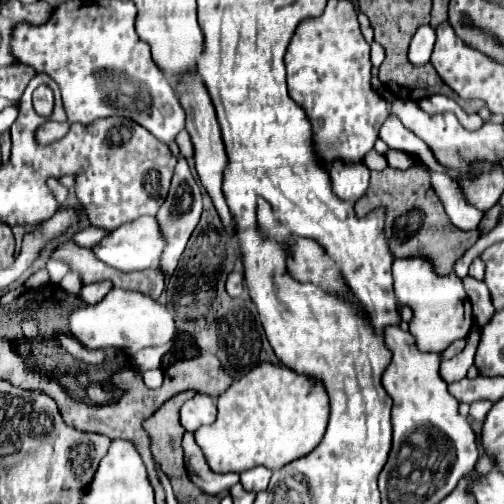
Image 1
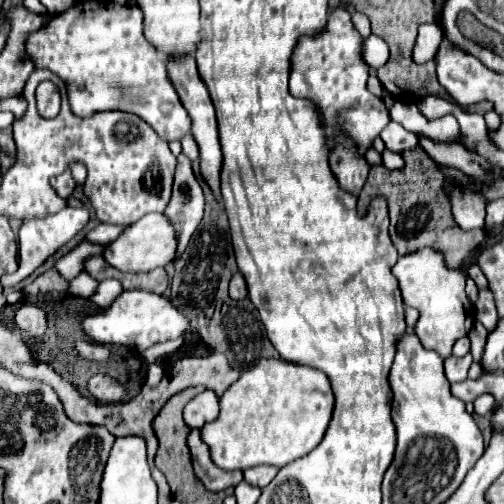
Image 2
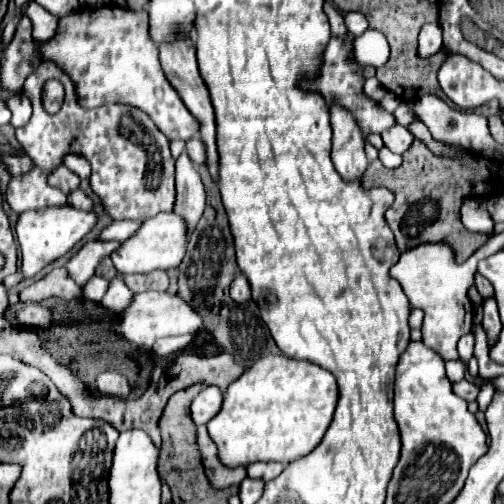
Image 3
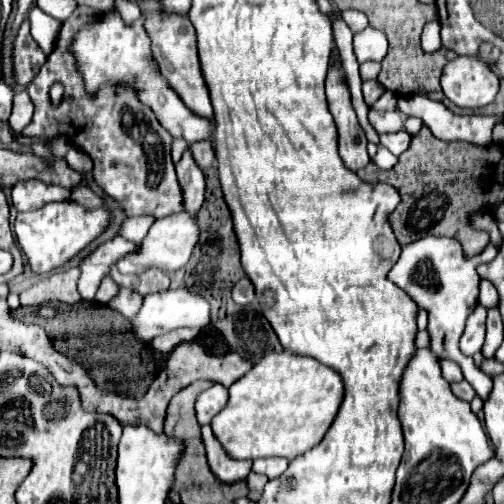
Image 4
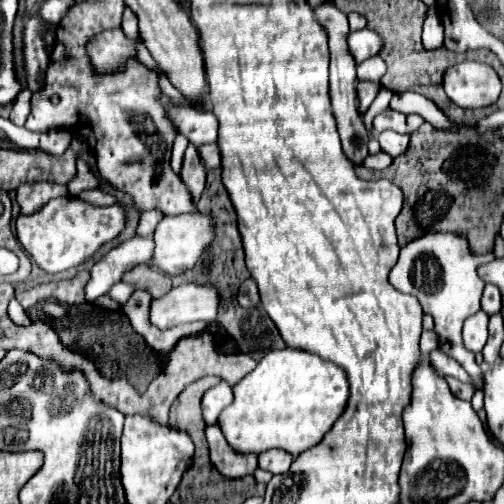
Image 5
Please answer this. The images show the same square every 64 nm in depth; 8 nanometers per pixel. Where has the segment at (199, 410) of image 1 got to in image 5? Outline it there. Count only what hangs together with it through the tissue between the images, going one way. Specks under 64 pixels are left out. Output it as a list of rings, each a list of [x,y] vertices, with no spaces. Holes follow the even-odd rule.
[[[220,382],[202,398],[202,418],[206,424],[216,424],[218,414],[232,402],[232,386]]]

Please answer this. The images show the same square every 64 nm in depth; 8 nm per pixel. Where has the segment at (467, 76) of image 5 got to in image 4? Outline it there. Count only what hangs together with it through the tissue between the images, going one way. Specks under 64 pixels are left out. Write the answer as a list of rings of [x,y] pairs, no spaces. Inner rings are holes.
[[[454,58],[442,70],[442,90],[460,108],[482,108],[494,100],[500,80],[478,58]]]

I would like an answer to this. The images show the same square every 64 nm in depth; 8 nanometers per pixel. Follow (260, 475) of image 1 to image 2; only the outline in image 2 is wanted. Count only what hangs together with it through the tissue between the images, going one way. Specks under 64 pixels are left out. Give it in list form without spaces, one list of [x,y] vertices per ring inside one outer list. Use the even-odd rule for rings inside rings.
[[[256,466],[256,468],[248,468],[244,470],[244,480],[252,486],[258,486],[258,488],[264,488],[268,486],[268,482],[276,476],[276,468],[270,468],[270,466]]]

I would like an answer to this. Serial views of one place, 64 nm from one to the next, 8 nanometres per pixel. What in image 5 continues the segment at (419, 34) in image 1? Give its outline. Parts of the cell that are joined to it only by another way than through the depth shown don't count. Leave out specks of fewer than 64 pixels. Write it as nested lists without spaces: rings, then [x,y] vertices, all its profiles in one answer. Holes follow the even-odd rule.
[[[430,8],[426,20],[424,20],[424,32],[422,32],[422,44],[426,50],[436,50],[442,46],[442,28],[440,28],[440,16],[436,16],[436,10]]]

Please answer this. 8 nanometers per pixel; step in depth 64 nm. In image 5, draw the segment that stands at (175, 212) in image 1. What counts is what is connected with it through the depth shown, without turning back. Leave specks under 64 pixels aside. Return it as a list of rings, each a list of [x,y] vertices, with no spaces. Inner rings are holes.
[[[188,144],[188,148],[186,148],[184,162],[180,168],[180,178],[186,184],[186,188],[190,190],[192,202],[198,204],[202,190],[204,190],[204,184],[206,184],[206,170],[200,162],[200,156],[198,156],[198,150],[194,144]]]

